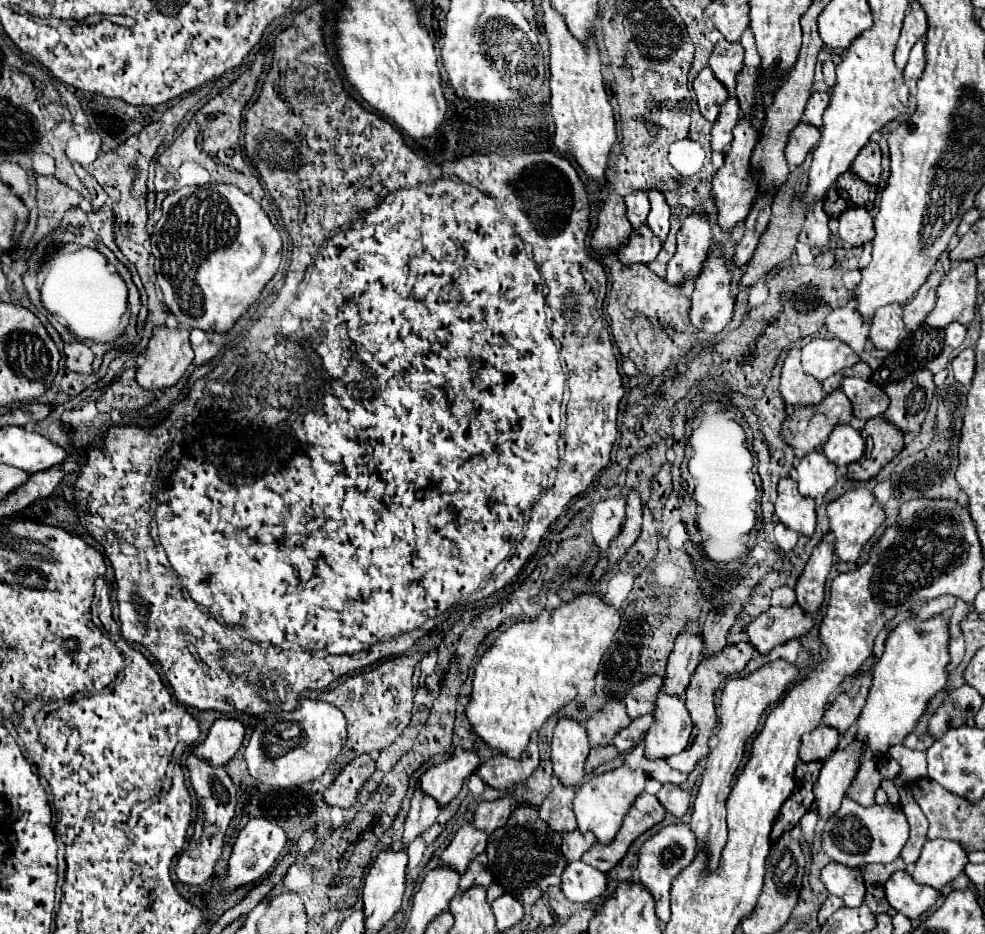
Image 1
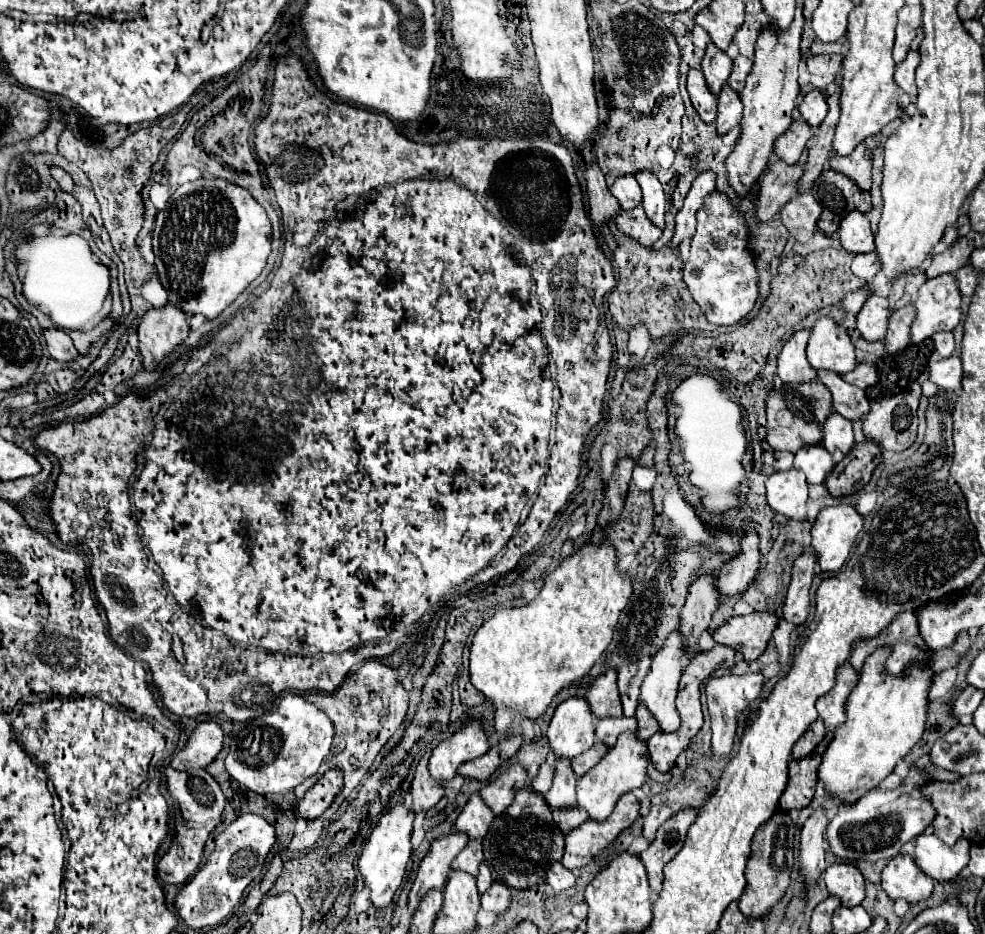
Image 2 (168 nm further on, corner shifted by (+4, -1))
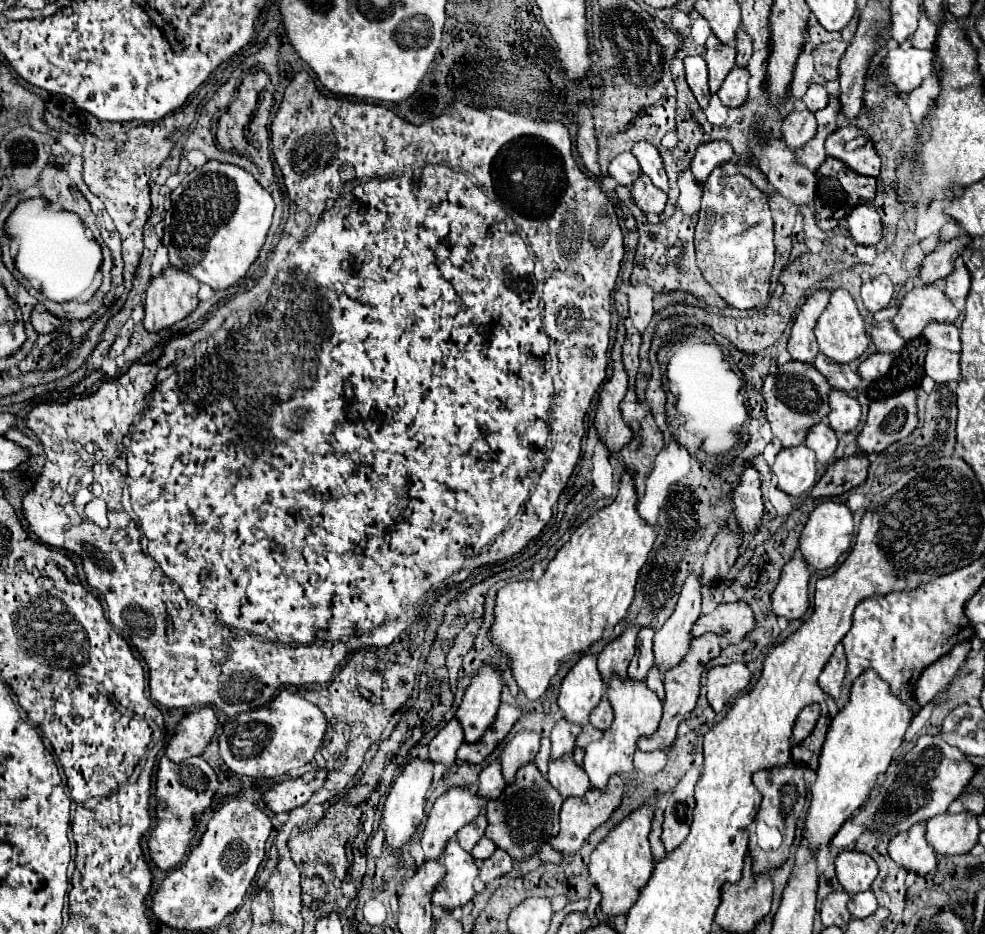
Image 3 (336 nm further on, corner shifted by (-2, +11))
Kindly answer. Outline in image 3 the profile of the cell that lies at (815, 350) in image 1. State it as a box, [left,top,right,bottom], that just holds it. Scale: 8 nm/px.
[814,288,870,364]

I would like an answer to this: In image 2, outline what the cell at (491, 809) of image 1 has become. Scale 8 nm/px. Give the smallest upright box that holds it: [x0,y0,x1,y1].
[480,764,528,814]

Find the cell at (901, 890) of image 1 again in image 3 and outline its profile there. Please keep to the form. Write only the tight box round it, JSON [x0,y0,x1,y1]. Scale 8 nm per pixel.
[888,826,936,876]

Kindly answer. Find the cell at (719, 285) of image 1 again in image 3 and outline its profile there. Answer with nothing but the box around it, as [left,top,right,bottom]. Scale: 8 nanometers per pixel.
[694,168,774,308]

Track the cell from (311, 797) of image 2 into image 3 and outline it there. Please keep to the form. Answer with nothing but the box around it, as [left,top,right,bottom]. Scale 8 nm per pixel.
[264,768,328,814]

